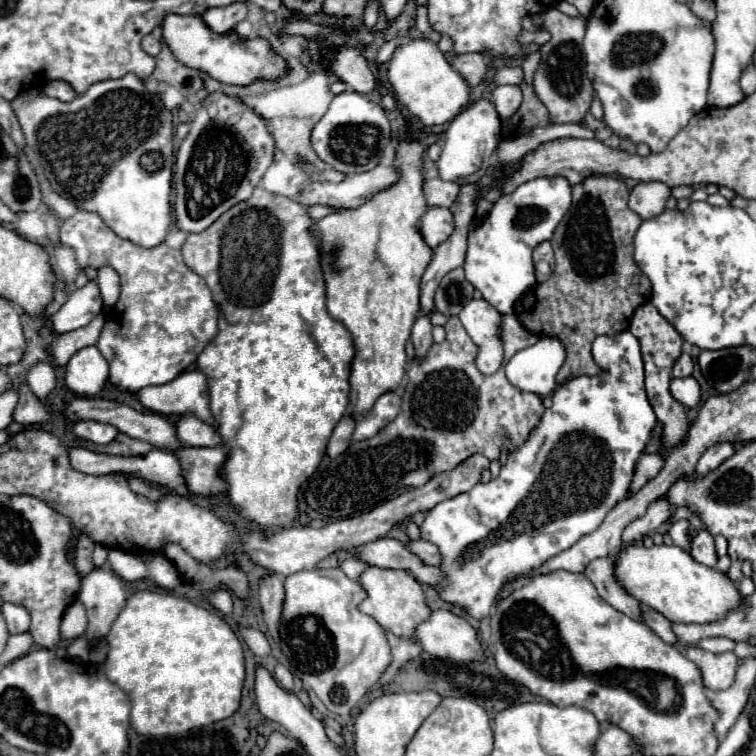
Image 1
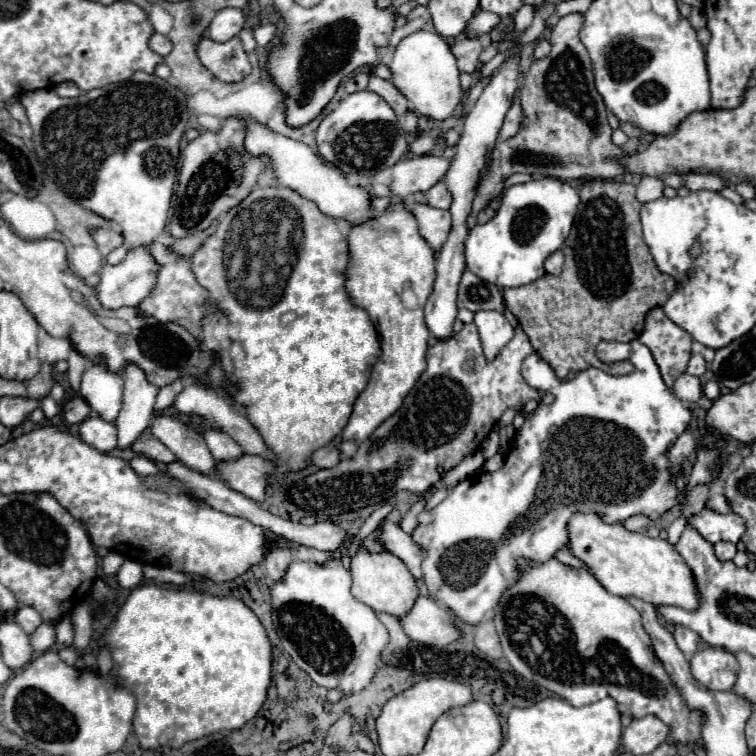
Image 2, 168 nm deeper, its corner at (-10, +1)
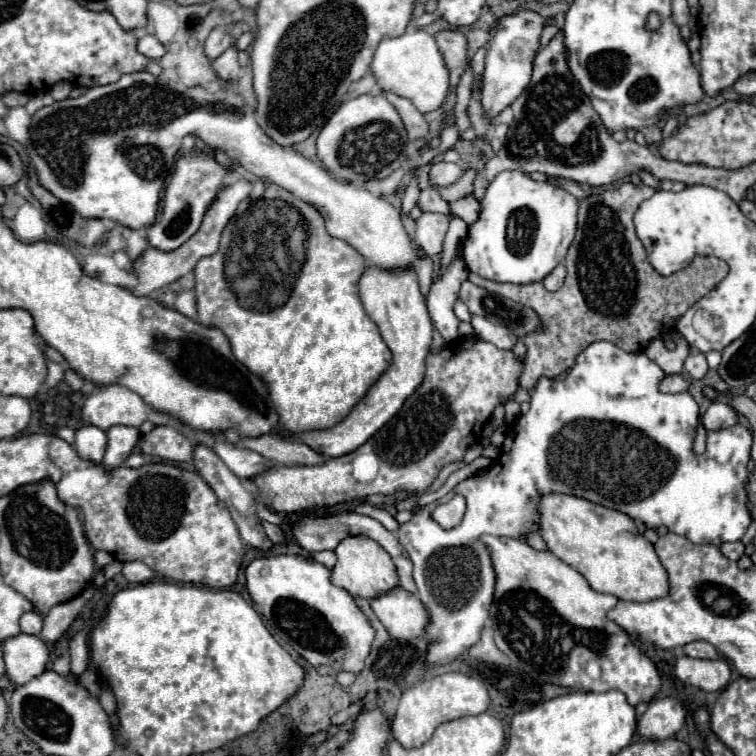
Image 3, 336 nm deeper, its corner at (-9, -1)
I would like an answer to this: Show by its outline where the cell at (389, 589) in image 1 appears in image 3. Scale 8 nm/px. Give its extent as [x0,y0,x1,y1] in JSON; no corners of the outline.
[331,534,399,598]

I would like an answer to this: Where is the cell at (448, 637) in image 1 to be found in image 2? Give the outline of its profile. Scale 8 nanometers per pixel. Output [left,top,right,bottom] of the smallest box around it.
[400,596,464,648]

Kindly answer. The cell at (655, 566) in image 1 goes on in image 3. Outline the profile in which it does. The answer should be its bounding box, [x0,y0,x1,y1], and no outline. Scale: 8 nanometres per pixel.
[537,494,667,602]

